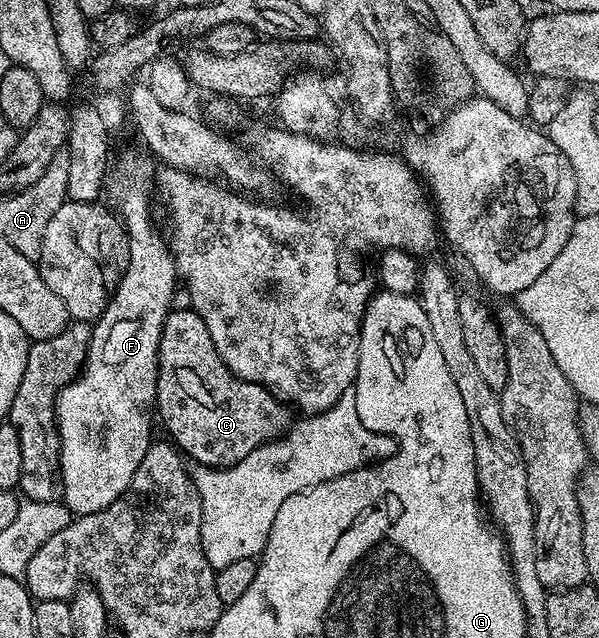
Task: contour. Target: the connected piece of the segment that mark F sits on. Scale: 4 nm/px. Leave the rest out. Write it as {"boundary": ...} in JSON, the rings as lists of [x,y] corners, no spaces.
{"boundary":[[[128,153],[120,161],[120,173],[113,172],[110,180],[106,185],[106,197],[116,204],[115,212],[118,214],[119,220],[122,222],[124,229],[127,232],[128,243],[128,262],[126,268],[120,277],[119,283],[114,288],[111,294],[108,306],[104,308],[104,314],[96,318],[92,325],[92,338],[90,339],[90,347],[88,354],[84,360],[84,367],[80,370],[80,376],[67,385],[65,389],[61,389],[60,394],[56,396],[56,430],[60,436],[60,483],[62,486],[62,504],[68,509],[68,512],[76,517],[85,517],[91,513],[102,511],[106,507],[110,507],[110,503],[114,503],[125,491],[130,487],[130,483],[134,479],[134,471],[138,471],[138,463],[142,463],[142,455],[146,455],[146,451],[151,447],[154,440],[152,434],[152,417],[154,421],[154,406],[156,404],[156,392],[158,391],[158,347],[162,339],[162,327],[164,321],[168,317],[170,310],[173,308],[172,296],[176,293],[176,285],[178,289],[178,274],[176,272],[176,261],[172,257],[172,251],[167,240],[160,238],[160,233],[156,230],[156,225],[152,222],[152,201],[154,205],[154,168],[140,153]]]}

